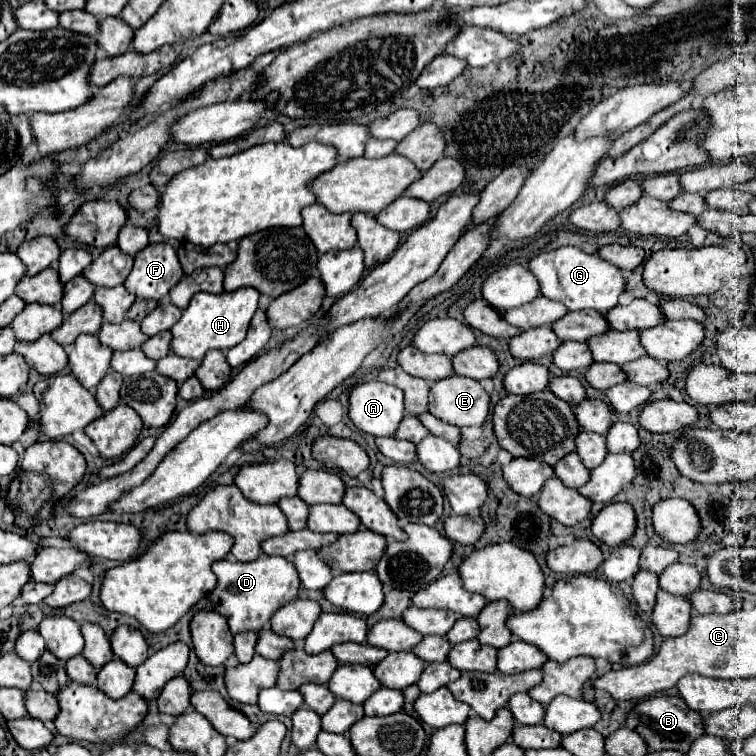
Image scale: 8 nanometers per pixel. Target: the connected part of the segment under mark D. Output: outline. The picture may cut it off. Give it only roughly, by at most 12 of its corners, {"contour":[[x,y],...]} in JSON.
{"contour":[[281,556],[213,564],[233,634],[259,632],[301,588]]}

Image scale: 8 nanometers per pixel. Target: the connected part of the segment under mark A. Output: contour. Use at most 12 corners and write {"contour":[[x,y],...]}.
{"contour":[[379,380],[351,390],[349,416],[361,432],[393,436],[403,390]]}

